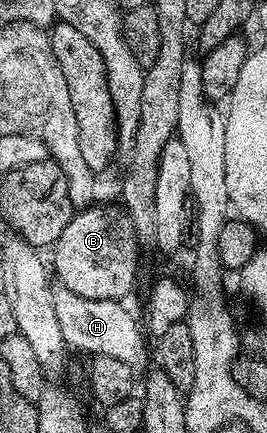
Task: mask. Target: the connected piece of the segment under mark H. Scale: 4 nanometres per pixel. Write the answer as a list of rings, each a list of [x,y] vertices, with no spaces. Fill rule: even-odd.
[[[63,286],[53,291],[52,297],[54,314],[58,314],[58,327],[62,329],[62,338],[69,349],[88,352],[89,357],[118,358],[118,362],[125,362],[134,372],[145,371],[149,367],[150,348],[144,345],[145,333],[142,328],[140,333],[135,318],[123,308],[125,305],[121,301],[84,300]]]

